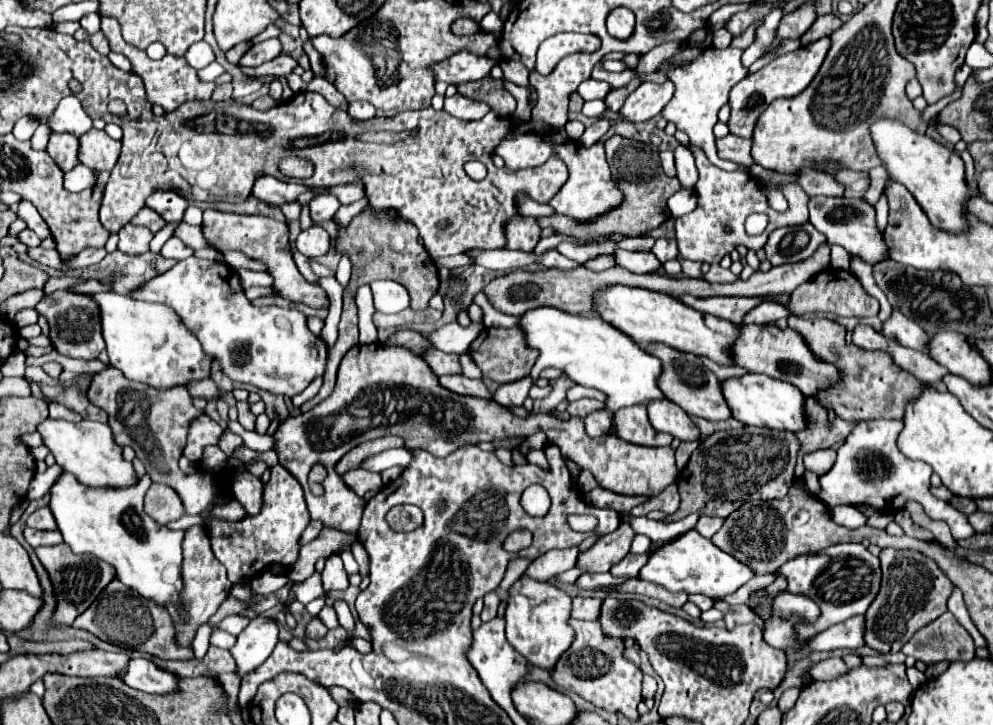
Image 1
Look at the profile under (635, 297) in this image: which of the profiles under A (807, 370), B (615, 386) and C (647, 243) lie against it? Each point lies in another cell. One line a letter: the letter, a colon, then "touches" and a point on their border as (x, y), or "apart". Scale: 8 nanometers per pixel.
A: touches (731, 345)
B: touches (620, 331)
C: apart

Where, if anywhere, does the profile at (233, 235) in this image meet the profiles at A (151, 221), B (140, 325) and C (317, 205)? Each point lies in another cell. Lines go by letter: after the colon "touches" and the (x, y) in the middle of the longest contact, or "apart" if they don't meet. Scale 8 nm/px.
A: apart
B: apart
C: apart

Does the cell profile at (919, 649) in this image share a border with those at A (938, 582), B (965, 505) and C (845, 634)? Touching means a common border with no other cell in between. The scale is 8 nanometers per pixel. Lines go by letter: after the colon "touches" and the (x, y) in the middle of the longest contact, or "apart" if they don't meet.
A: touches (921, 629)
B: apart
C: apart

